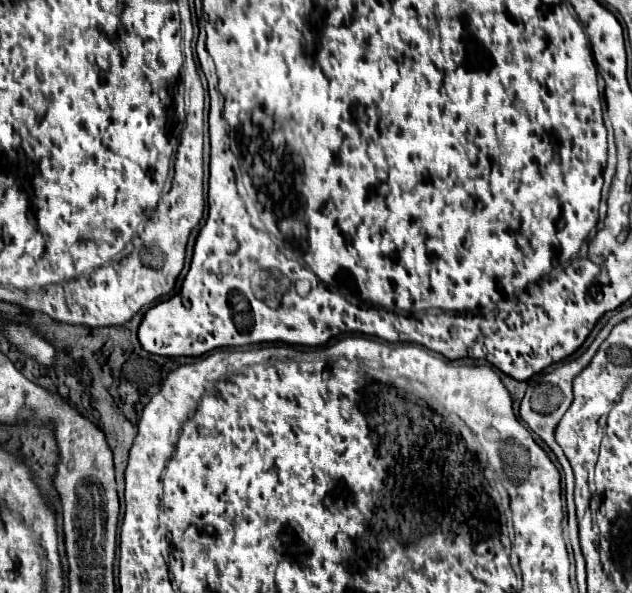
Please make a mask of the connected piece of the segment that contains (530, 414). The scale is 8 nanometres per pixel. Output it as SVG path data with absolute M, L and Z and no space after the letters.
M607 328L601 330L601 334L595 338L595 342L589 346L589 350L583 352L581 356L571 358L571 360L565 360L565 362L559 364L557 368L551 368L551 370L545 370L545 372L537 374L537 376L531 380L529 388L527 388L527 394L525 394L525 398L523 398L523 402L521 402L521 410L519 410L521 420L523 420L523 422L555 452L555 456L559 458L559 464L563 466L563 472L565 472L565 498L569 498L569 502L573 502L573 472L571 472L571 464L569 464L569 460L565 458L561 446L555 442L553 432L555 432L555 428L557 428L561 416L567 412L567 408L569 408L571 402L573 402L573 392L571 392L571 382L573 382L573 378L591 362L593 354L597 352L597 348L599 348L599 344L603 342L603 336L605 336L605 334L607 334Z

